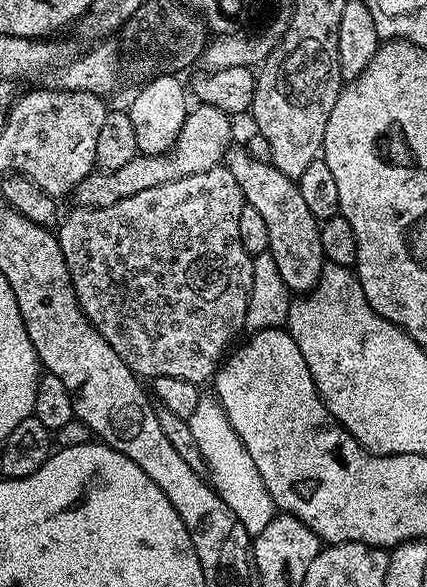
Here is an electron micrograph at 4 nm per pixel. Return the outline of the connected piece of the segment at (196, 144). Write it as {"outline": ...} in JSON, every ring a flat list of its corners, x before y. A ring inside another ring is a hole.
{"outline":[[197,103,196,109,189,111,182,122,182,130,169,152,146,156,137,154,117,172,93,171,81,184,77,184,74,193,75,203,82,208,105,208,122,202,122,198,134,198,141,190,150,190,150,186,162,186,187,176,202,174,211,168,221,167,223,158,232,140,233,121,222,110,209,104]]}

